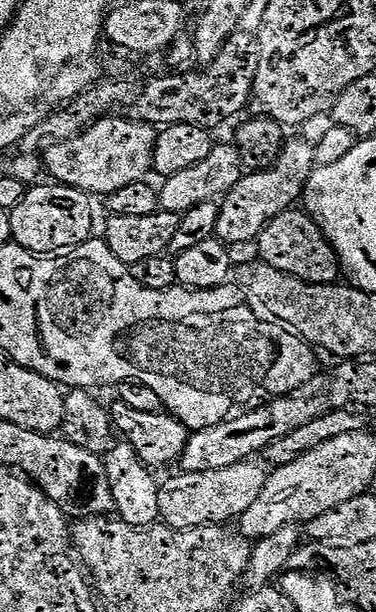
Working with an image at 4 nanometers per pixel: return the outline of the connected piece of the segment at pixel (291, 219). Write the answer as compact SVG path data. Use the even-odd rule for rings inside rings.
M292 208L274 218L259 233L258 246L258 257L277 268L277 272L285 272L294 278L312 282L314 286L329 286L340 281L339 257L335 255L334 248L321 232L319 225L302 209Z

